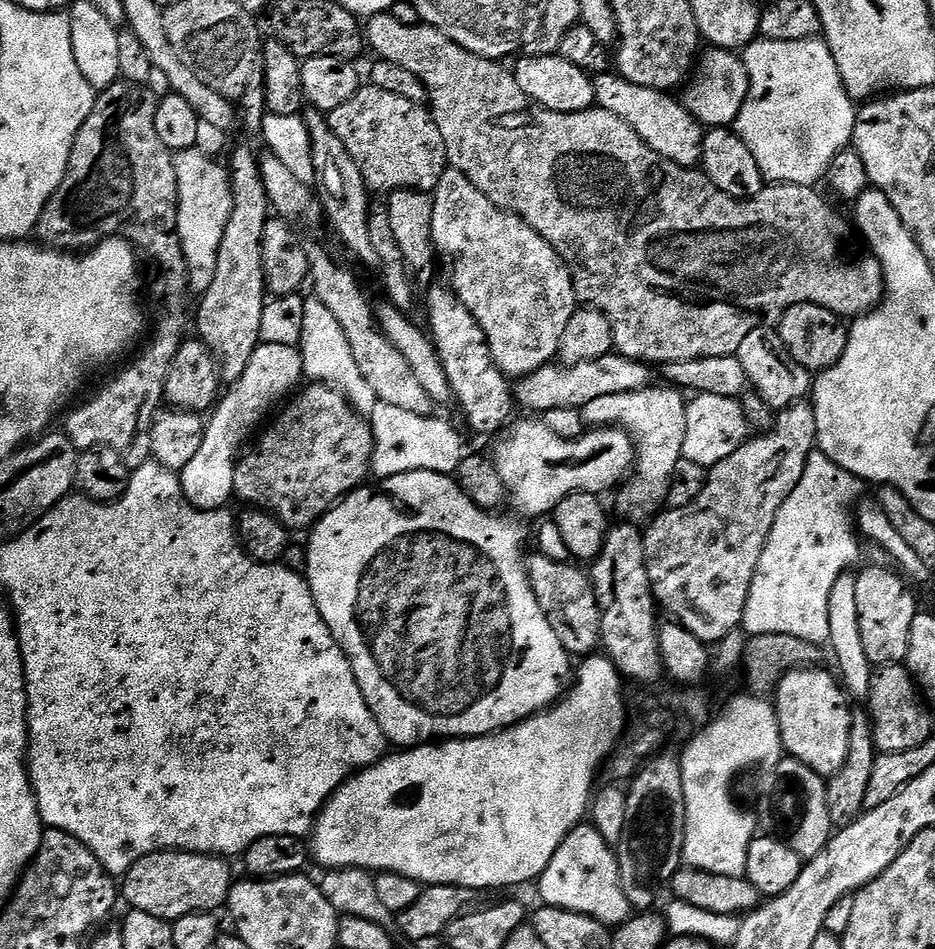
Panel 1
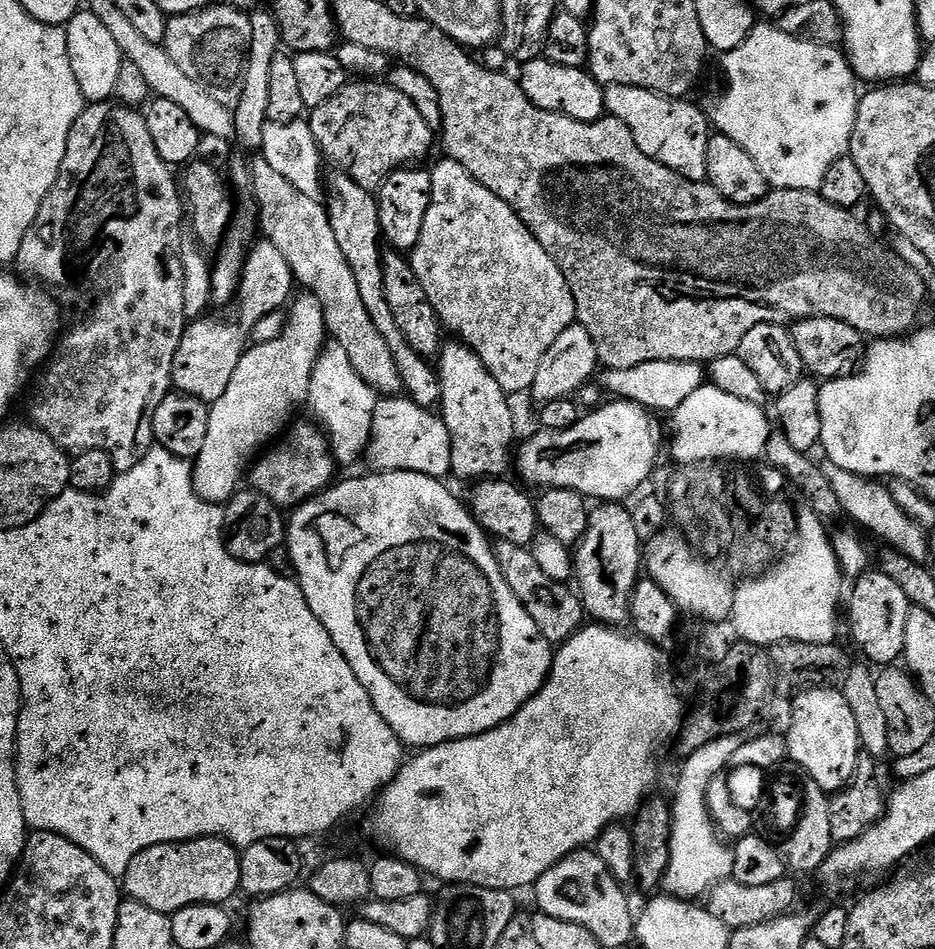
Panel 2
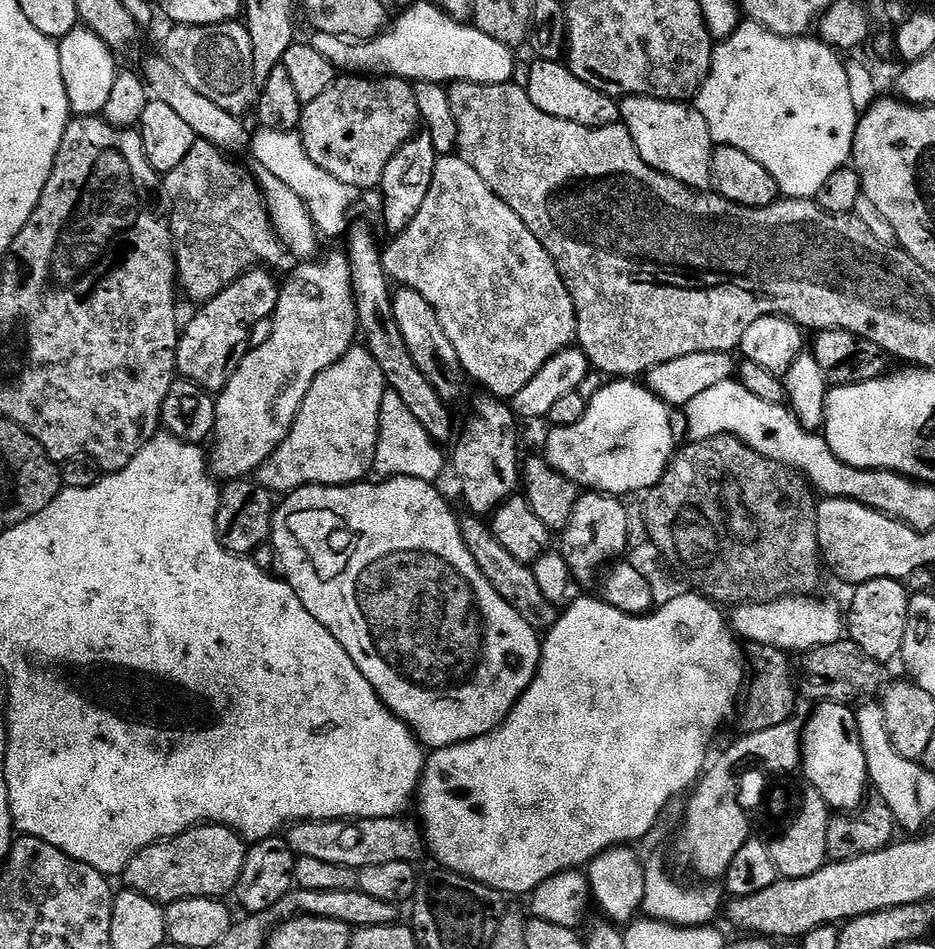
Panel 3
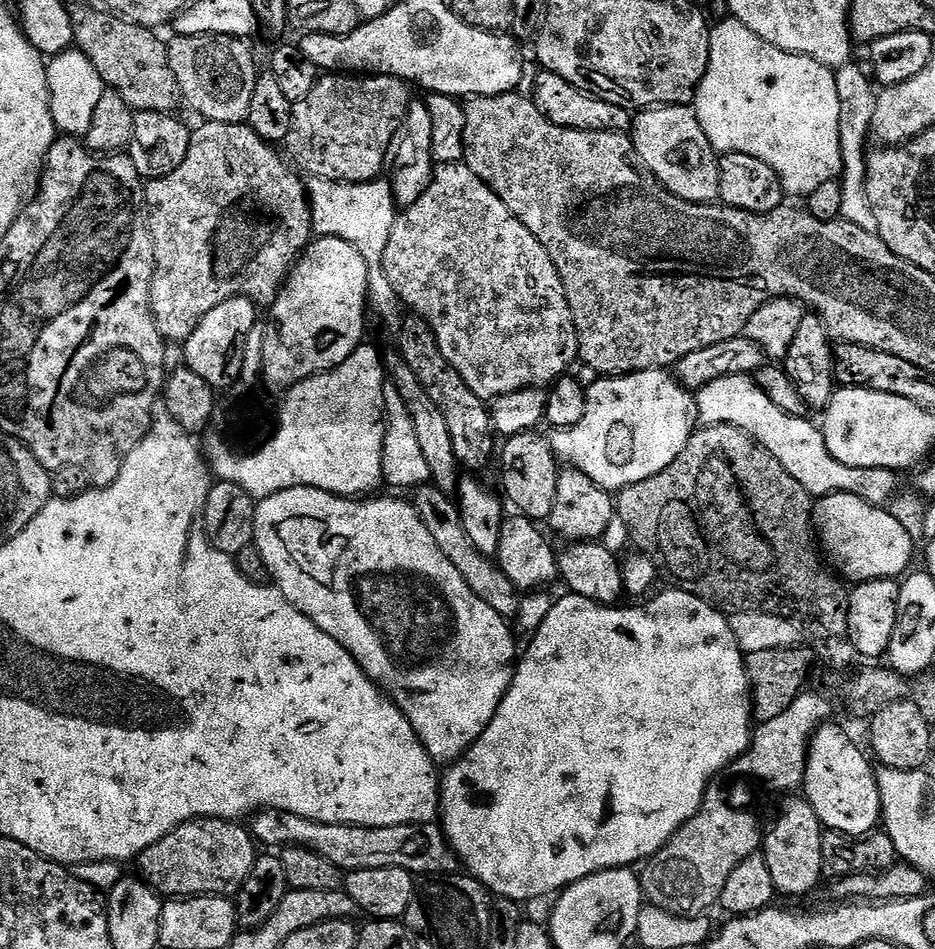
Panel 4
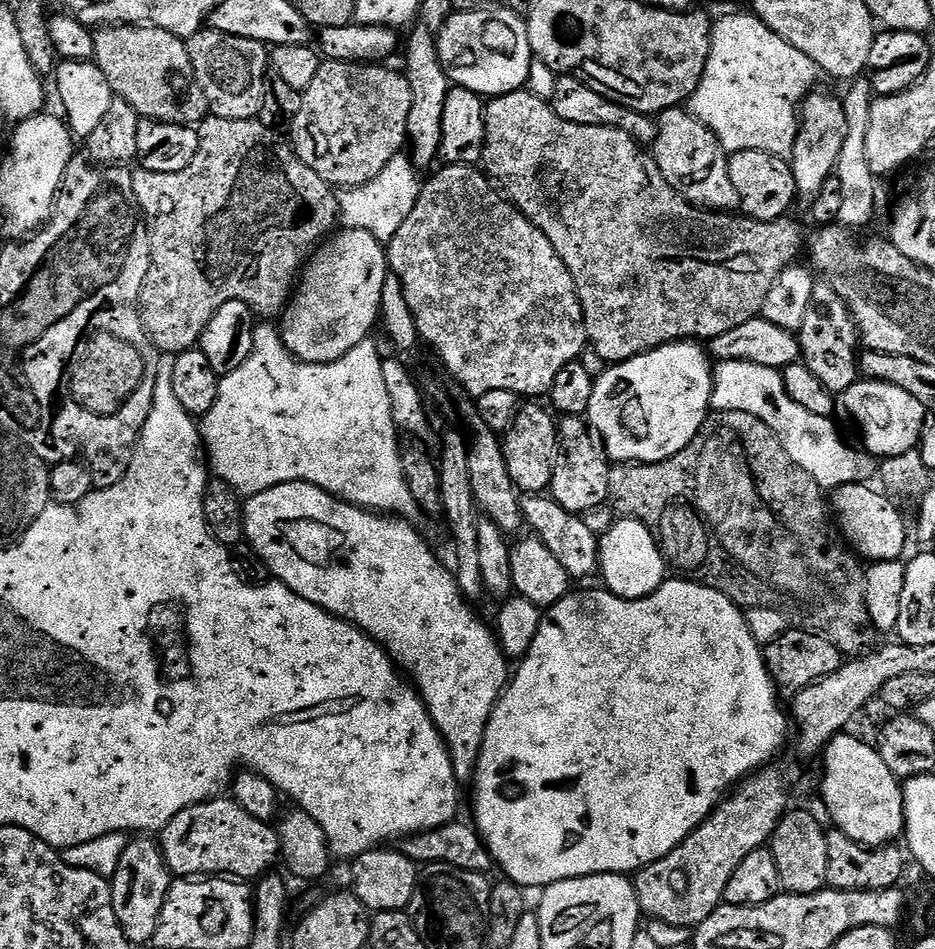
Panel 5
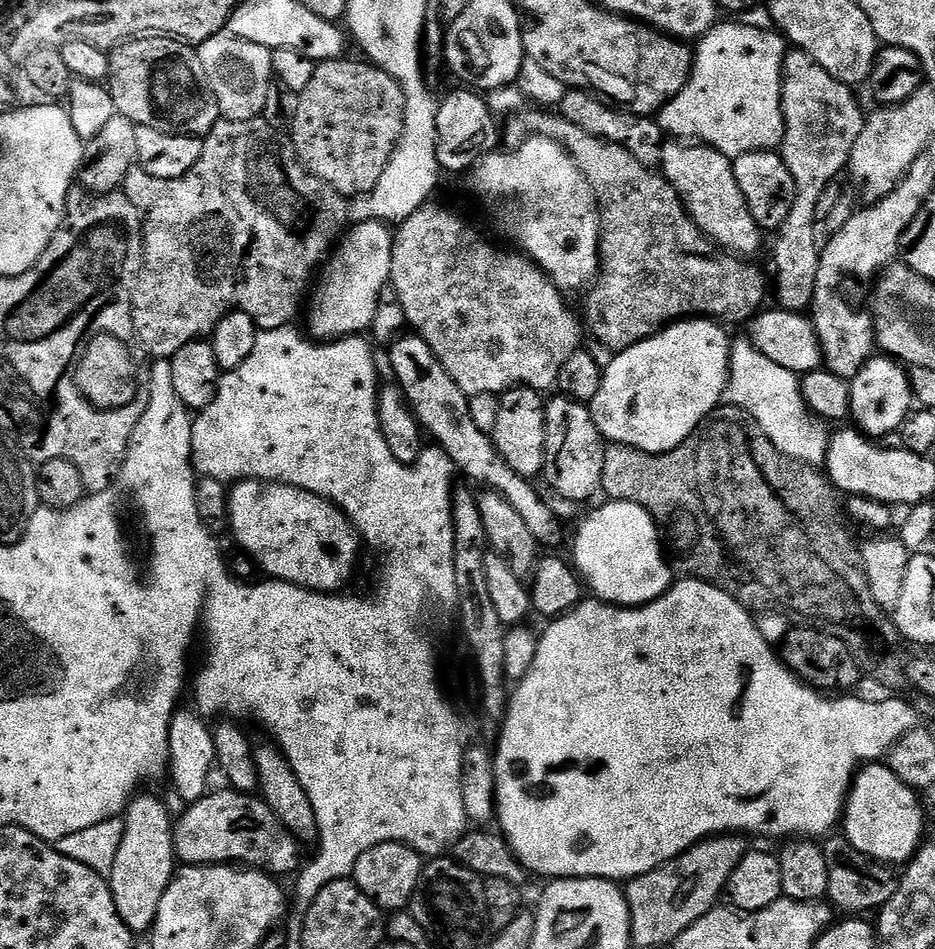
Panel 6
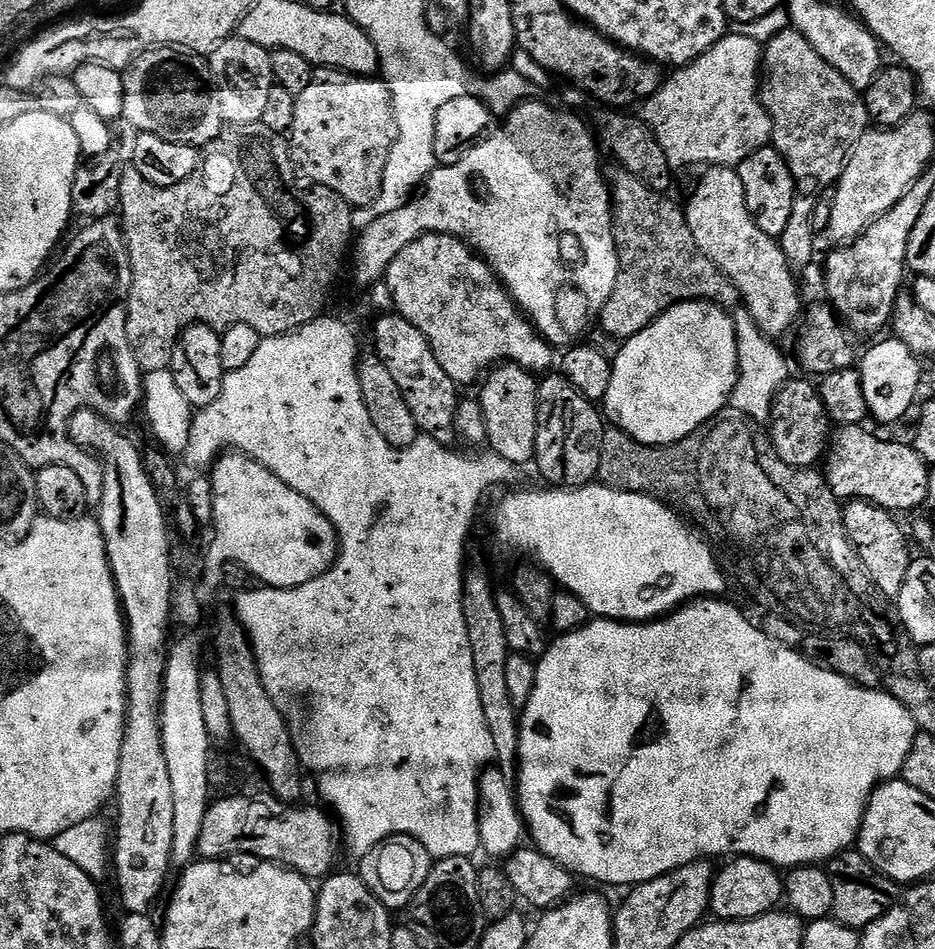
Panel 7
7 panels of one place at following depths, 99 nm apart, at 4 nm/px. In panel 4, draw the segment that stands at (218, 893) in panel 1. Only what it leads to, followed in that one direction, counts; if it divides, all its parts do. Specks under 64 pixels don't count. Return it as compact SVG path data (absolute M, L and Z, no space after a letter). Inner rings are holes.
M201 816L199 820L191 820L182 826L178 826L166 838L162 838L154 846L150 846L138 858L139 871L145 877L151 878L157 885L164 884L163 891L176 898L187 898L193 894L208 894L219 884L243 885L244 879L254 870L258 855L258 844L247 827L240 822L219 816Z

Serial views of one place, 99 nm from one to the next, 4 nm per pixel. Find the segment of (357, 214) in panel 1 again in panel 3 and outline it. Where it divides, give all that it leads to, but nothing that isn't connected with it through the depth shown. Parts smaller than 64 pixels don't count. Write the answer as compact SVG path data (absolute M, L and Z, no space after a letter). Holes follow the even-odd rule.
M353 223L347 229L347 238L346 255L352 267L352 291L356 293L356 316L363 343L382 366L387 387L396 392L398 398L406 402L406 406L410 406L410 414L414 414L414 418L422 422L432 439L437 442L451 441L452 412L448 409L451 408L449 401L443 400L438 390L434 390L430 378L426 378L426 374L422 374L422 370L414 366L414 358L410 356L410 350L402 338L402 330L398 328L398 322L394 318L393 289L388 288L390 278L384 273L381 245L376 245L376 236L368 224Z

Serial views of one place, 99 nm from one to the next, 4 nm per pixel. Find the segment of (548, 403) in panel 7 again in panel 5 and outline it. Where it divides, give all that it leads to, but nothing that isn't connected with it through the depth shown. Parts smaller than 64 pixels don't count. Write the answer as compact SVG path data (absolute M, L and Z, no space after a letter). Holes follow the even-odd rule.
M563 417L557 432L560 442L557 445L555 472L550 489L552 498L567 512L576 515L603 507L609 499L609 474L612 469L604 441L595 436L583 417Z

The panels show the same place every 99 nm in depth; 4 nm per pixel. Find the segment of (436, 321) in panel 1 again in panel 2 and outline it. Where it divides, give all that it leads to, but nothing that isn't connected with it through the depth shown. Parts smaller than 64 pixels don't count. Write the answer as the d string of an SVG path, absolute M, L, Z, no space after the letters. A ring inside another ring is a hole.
M463 342L445 343L438 353L440 377L439 411L452 439L450 446L451 475L460 480L475 482L505 475L508 463L514 460L516 420L508 405L509 393L498 386L497 380L486 370L482 358Z

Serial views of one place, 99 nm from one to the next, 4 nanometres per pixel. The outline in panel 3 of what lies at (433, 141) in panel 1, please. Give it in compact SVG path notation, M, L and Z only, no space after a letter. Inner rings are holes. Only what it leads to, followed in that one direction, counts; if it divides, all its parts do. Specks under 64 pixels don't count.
M344 74L333 82L330 90L325 90L319 98L314 98L314 102L304 105L298 133L309 157L327 173L346 186L376 190L380 187L386 166L390 166L390 158L398 154L407 140L417 135L420 123L416 90L409 81L392 76L365 78L363 75Z

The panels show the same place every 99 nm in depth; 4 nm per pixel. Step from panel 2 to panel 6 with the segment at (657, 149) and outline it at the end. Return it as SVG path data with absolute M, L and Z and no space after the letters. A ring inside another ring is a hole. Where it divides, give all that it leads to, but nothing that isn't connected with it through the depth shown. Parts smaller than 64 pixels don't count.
M668 142L662 153L662 175L676 187L688 215L713 245L721 244L725 253L744 256L740 258L756 258L752 256L760 252L762 230L748 213L729 157L699 142Z

